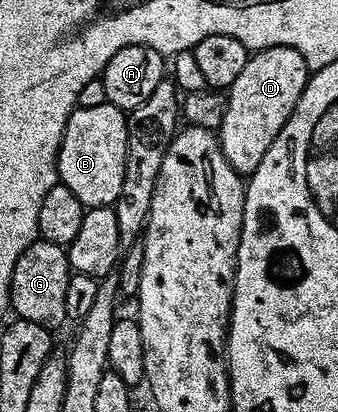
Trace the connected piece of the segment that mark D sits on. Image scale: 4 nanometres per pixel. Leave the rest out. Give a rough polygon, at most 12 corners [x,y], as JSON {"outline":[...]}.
{"outline":[[290,47],[250,54],[227,88],[221,153],[252,175],[310,74]]}

